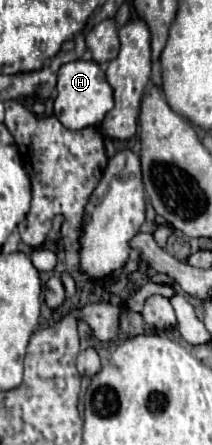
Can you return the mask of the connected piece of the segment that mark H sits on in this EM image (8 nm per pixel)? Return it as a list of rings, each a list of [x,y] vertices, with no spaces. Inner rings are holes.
[[[70,61],[58,71],[58,95],[54,101],[54,115],[68,129],[84,129],[84,127],[102,127],[104,117],[114,107],[114,91],[106,81],[104,69],[96,61]]]

